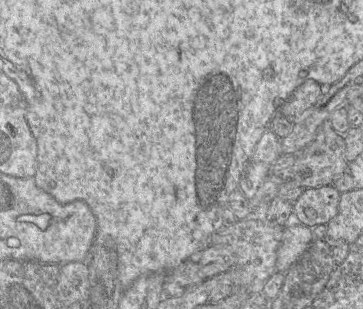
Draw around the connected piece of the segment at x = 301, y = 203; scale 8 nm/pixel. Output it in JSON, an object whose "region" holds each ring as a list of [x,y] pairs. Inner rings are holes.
{"region":[[[332,185],[306,188],[293,203],[294,220],[306,227],[326,225],[338,214],[341,193]]]}

